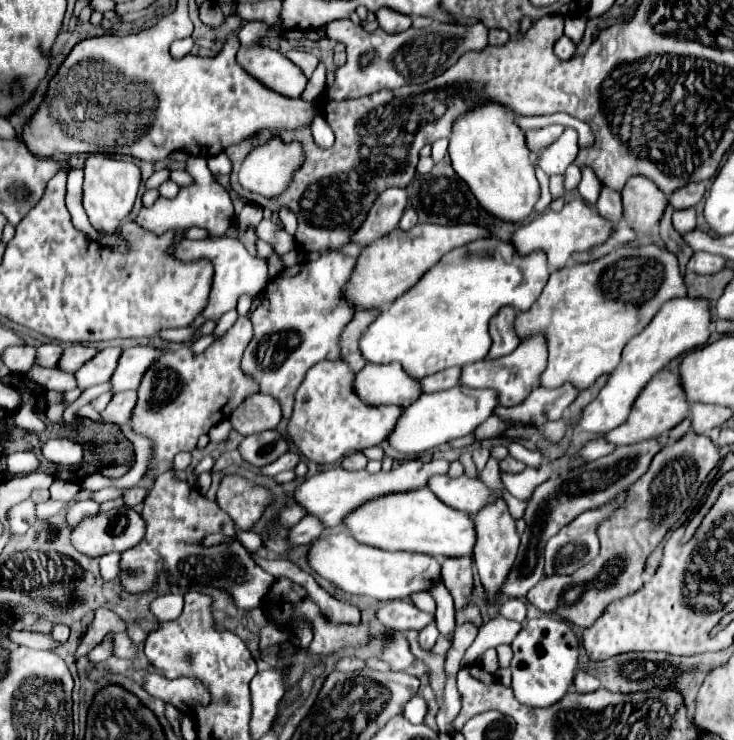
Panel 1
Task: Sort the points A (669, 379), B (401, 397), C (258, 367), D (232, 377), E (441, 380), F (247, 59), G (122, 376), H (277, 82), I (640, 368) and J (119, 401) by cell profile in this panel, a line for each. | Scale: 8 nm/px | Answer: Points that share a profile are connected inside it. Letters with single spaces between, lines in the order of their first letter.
A
B
C
D
E
F H
G
I
J

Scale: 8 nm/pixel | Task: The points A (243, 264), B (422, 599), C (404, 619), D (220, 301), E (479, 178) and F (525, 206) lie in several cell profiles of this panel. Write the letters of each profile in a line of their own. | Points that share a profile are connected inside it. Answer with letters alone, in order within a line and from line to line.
A D
B
C
E F

